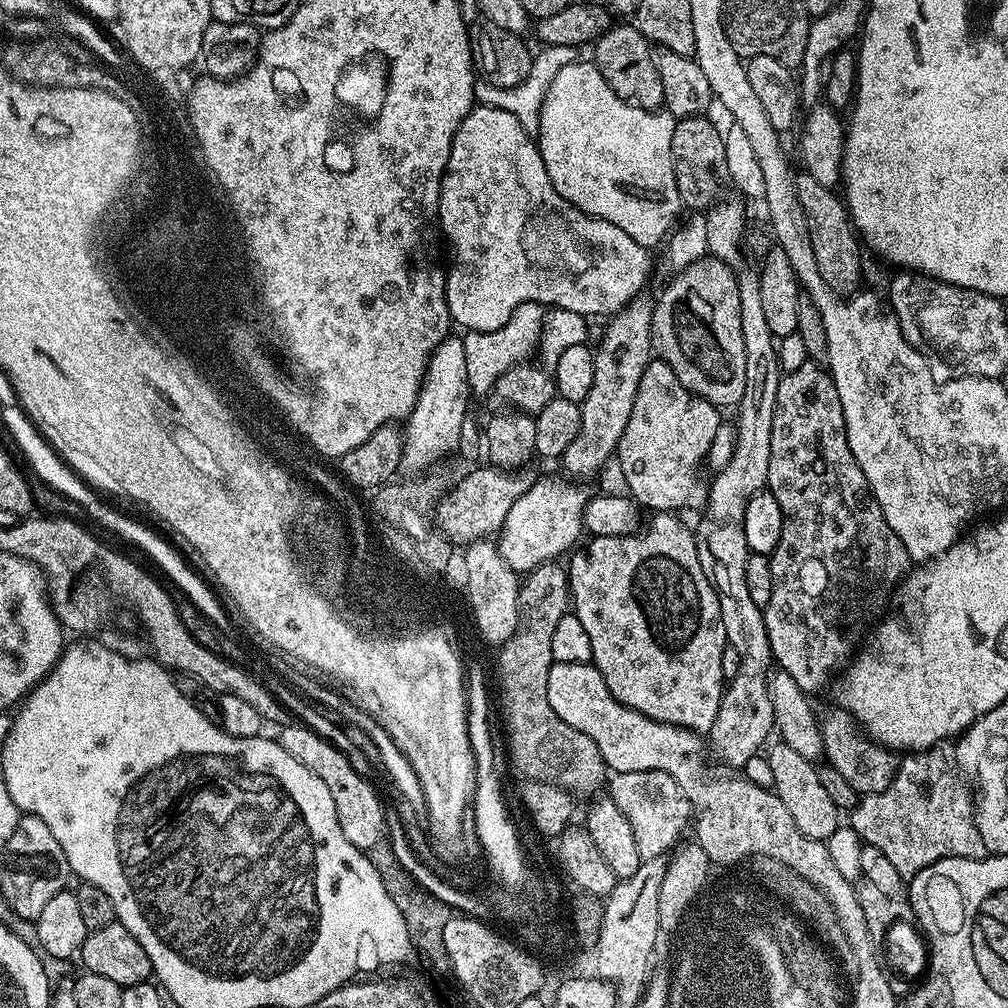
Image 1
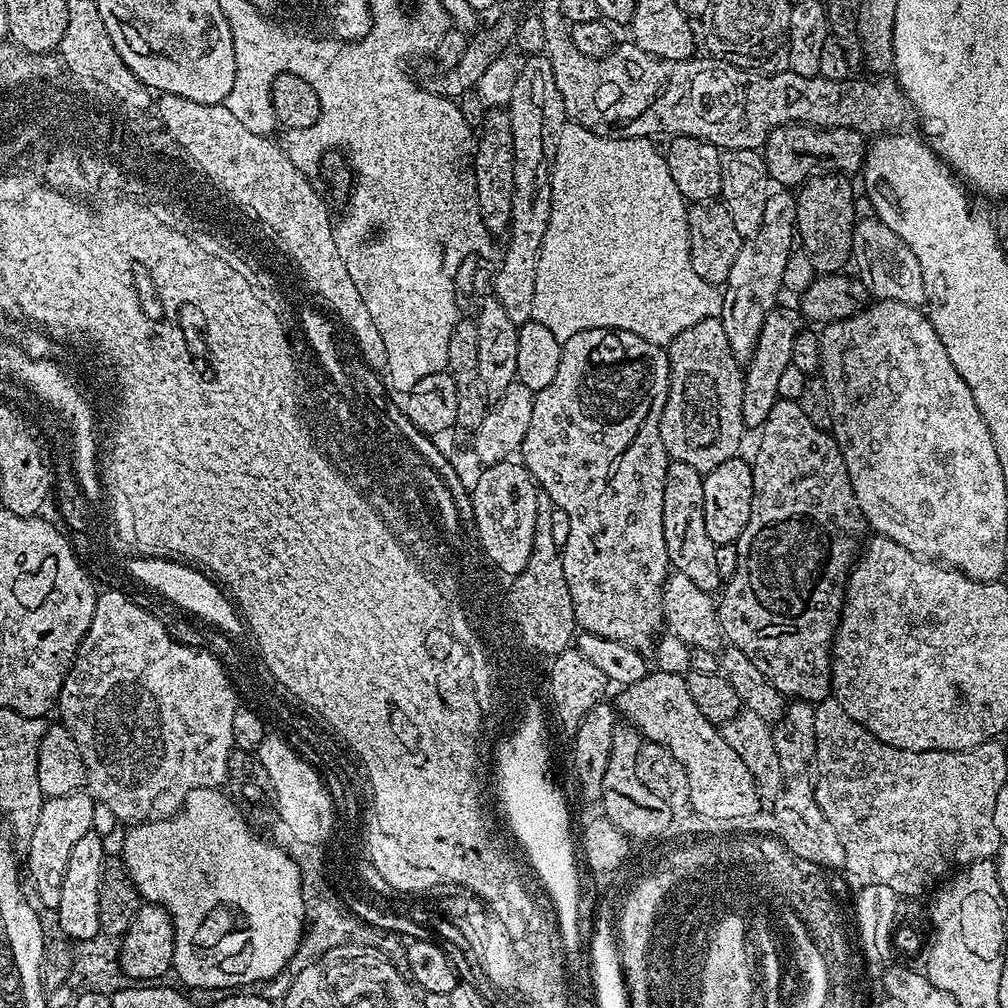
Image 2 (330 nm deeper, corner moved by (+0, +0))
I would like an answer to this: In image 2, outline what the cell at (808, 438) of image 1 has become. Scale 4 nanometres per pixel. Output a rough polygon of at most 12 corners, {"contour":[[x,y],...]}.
{"contour":[[777,399],[750,522],[716,550],[723,639],[832,692],[866,521],[842,450]]}

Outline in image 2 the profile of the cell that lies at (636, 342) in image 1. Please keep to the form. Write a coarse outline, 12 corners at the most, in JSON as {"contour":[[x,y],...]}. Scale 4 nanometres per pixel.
{"contour":[[523,463],[479,469],[470,488],[487,563],[526,570],[538,485]]}

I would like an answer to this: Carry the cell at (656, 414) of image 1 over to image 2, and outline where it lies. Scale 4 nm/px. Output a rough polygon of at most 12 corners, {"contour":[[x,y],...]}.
{"contour":[[672,460],[662,498],[669,565],[698,590],[722,581],[704,476]]}

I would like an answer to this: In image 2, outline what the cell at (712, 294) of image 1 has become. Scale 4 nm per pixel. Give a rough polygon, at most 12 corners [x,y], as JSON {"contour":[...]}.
{"contour":[[719,318],[667,345],[660,437],[706,474],[741,451],[742,365]]}

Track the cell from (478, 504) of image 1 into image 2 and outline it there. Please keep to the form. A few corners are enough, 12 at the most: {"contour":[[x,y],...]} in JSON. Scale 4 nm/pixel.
{"contour":[[563,341],[518,456],[572,520],[577,625],[651,649],[667,351]]}

